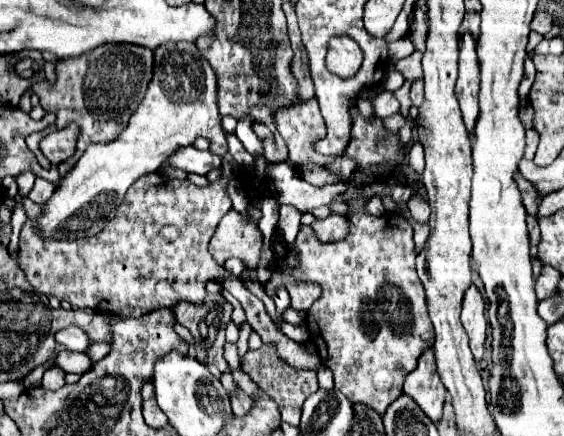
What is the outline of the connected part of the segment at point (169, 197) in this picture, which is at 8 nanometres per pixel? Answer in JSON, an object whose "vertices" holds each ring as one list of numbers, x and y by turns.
{"vertices":[[224,155,222,179,208,187,196,187,188,179,168,179,160,173,140,177,126,193,116,217,96,237,76,241,42,241,32,223,26,223,20,233,20,263,30,285,46,297,68,301,74,309,90,307,94,312,118,313,142,317,154,309,168,307,166,303,188,301,198,305,206,301,206,283,216,279,228,289,246,309,246,319,252,329,262,335,264,343,276,343,278,355,296,369,318,369,322,365,318,355,310,355,300,343,282,335,272,323,264,303,254,297,230,275,216,265,208,251,208,241,216,231,220,219,232,209,224,185,236,169,236,161]]}

